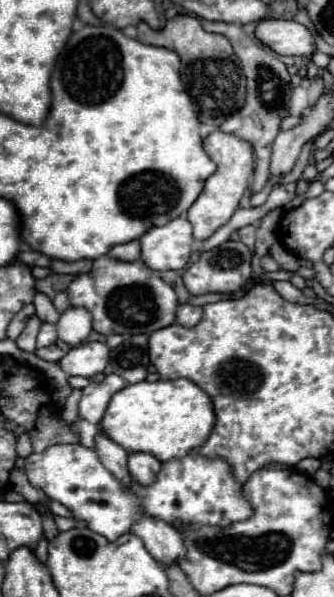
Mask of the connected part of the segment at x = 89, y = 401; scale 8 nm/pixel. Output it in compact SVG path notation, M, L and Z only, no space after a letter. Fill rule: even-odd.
M109 374L99 382L89 382L89 386L83 388L83 396L79 402L79 418L91 424L99 424L111 396L125 386L127 382L117 374Z

